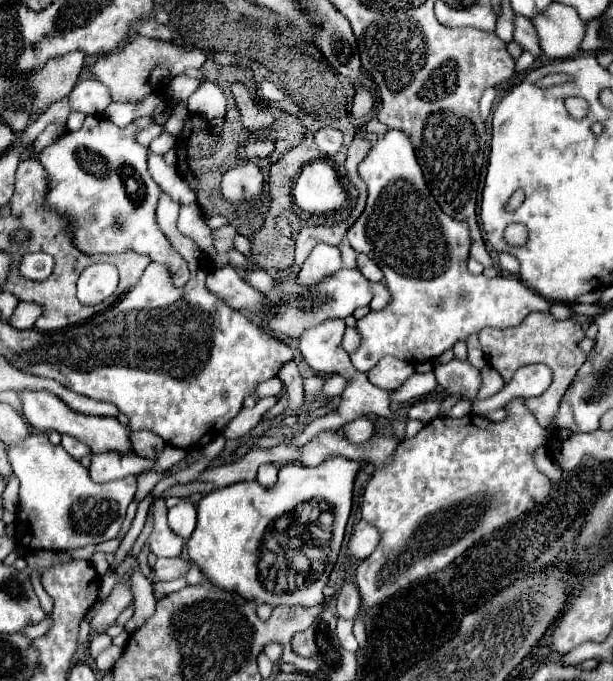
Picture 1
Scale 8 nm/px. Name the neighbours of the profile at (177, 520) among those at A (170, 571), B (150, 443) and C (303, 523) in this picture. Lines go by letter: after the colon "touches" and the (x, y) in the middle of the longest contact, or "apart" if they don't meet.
A: apart
B: apart
C: touches (195, 524)

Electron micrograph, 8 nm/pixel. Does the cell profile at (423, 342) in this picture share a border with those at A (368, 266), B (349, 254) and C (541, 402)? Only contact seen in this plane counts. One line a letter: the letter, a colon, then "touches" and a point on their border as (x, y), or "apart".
A: touches (374, 262)
B: touches (350, 245)
C: touches (515, 325)

